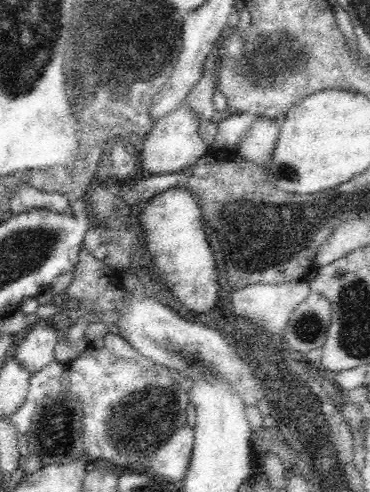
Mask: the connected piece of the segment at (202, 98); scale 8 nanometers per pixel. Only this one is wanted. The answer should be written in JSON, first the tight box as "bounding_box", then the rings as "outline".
{"bounding_box":[186,61,218,120],"outline":[[[218,61],[215,62],[215,66],[210,72],[203,74],[197,81],[197,84],[191,89],[191,92],[187,95],[186,102],[195,113],[197,113],[197,119],[209,120],[215,119],[218,111],[215,110],[213,105],[213,94],[218,85],[218,75],[216,69],[218,68]]]}

